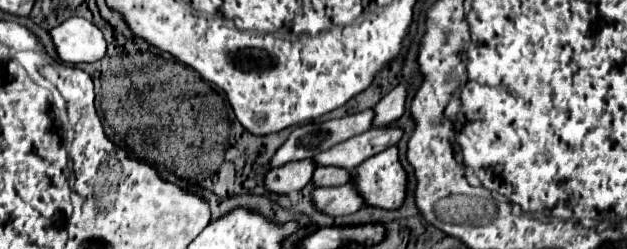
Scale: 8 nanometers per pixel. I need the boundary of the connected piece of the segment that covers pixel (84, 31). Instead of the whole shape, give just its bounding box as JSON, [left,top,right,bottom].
[51,18,107,64]

